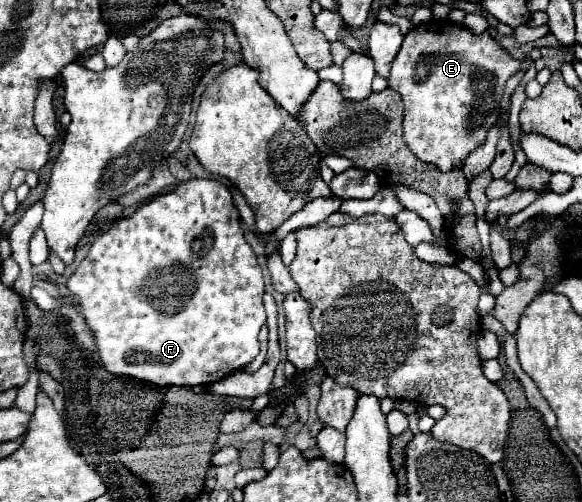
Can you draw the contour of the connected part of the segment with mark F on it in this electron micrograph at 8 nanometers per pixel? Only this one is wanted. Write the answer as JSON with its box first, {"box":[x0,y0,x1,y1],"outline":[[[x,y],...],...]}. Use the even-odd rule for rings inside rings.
{"box":[69,180,265,386],"outline":[[[187,180],[181,182],[173,192],[159,194],[147,204],[143,204],[133,216],[119,218],[113,222],[113,226],[101,234],[91,250],[87,252],[85,260],[77,266],[73,276],[69,276],[69,290],[81,300],[81,312],[95,332],[97,350],[101,356],[101,362],[105,368],[113,368],[115,376],[129,376],[141,382],[149,382],[155,386],[199,386],[199,384],[213,384],[227,374],[233,374],[241,368],[245,368],[257,354],[259,354],[259,342],[257,334],[261,326],[265,324],[265,308],[263,308],[263,274],[257,264],[257,258],[251,250],[251,246],[245,240],[239,212],[233,204],[231,192],[225,184],[217,180]]]}

